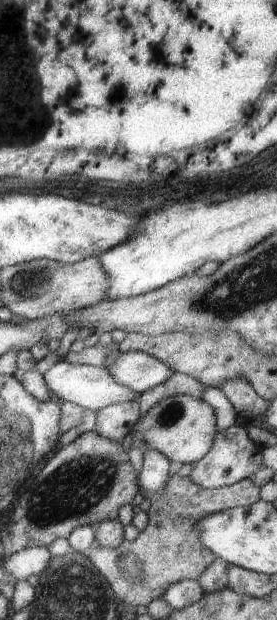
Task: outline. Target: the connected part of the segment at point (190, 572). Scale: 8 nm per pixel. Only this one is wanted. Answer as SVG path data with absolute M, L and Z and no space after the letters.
M172 467L161 491L148 493L150 502L146 526L138 531L133 541L122 539L114 548L95 547L87 557L107 580L115 597L126 604L147 604L163 595L169 584L184 579L197 579L216 556L199 539L197 522L205 516L234 507L251 505L258 501L259 488L251 477L243 478L231 485L205 489L192 482L189 477L176 475Z

